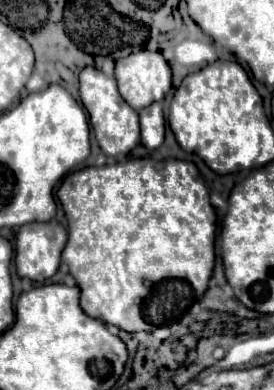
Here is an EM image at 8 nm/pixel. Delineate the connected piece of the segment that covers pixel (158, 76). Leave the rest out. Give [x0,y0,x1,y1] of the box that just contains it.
[116,49,172,111]

